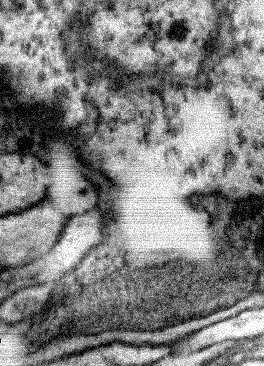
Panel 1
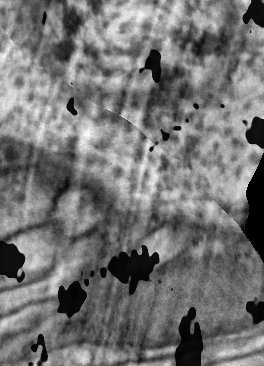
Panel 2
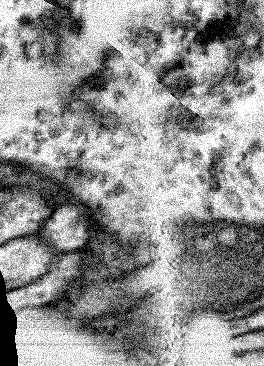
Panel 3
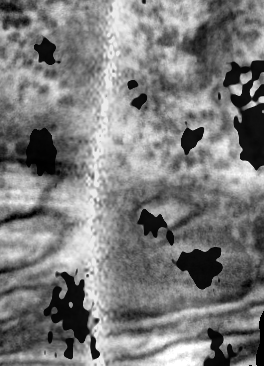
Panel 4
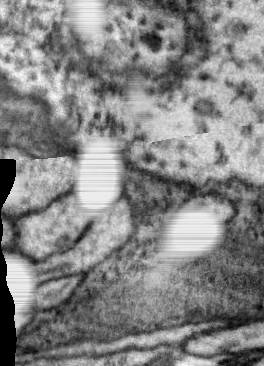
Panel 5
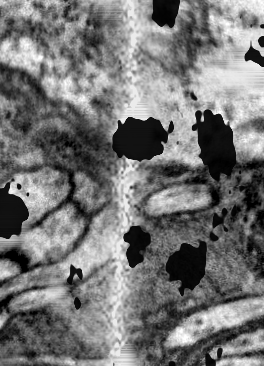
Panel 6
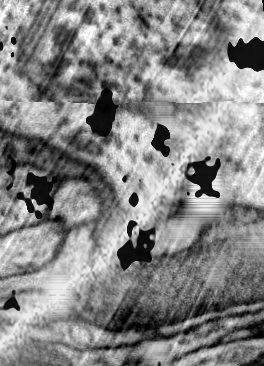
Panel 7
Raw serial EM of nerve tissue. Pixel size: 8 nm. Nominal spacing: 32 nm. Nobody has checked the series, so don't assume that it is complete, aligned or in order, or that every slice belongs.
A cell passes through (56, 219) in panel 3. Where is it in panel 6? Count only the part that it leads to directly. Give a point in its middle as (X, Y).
(91, 196)

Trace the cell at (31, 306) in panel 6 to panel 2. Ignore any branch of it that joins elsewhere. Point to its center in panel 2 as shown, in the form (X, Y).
(18, 321)

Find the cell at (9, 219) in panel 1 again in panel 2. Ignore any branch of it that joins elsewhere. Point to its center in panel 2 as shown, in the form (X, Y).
(29, 255)

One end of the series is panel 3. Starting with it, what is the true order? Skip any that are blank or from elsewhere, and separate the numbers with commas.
3, 2, 7, 4, 1, 5, 6

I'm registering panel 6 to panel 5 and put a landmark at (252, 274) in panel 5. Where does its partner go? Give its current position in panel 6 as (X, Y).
(228, 261)

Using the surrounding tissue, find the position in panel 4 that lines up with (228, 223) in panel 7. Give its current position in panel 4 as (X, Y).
(209, 215)

